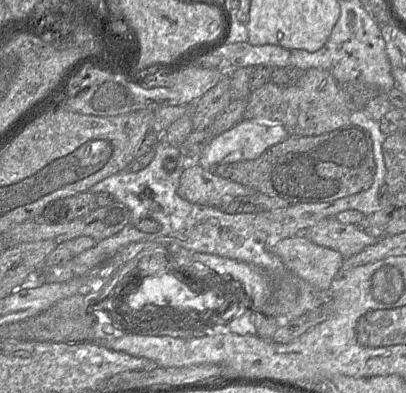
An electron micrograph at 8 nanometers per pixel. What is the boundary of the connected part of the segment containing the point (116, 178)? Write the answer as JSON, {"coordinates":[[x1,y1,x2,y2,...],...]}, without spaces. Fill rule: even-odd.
{"coordinates":[[363,109,355,110,351,113,350,123,366,129,370,133,373,142,373,154,376,164,376,172,372,185,364,191,357,194,346,196,331,202,321,203,291,203,287,207,278,208,271,211,258,213,237,213,230,214,217,207,194,204,182,199,177,194,180,176,188,166,188,163,197,161,187,161,180,153,179,147,170,145,167,141,161,140,155,149,154,159,144,169,138,172,120,171,112,176,93,185,88,191,97,194,107,192,114,197,114,201,125,204,131,211,129,224,137,225,144,218,153,218,160,223,160,230,156,233,147,233,147,241,159,244,177,244,183,248,200,253,214,254,225,258,239,260,248,263,261,270,270,280,273,289,275,286,281,286,283,289,288,286,292,291,292,275,290,271,279,259,278,256,271,252,271,247,278,241,302,234,307,228,315,225,322,219,335,217,338,213,345,210,358,210,364,215,372,214,381,209,380,189,385,185,386,166,382,152,382,145,386,135,380,130,379,121,368,117],[166,159,176,159,176,168,173,170,165,169]]}

